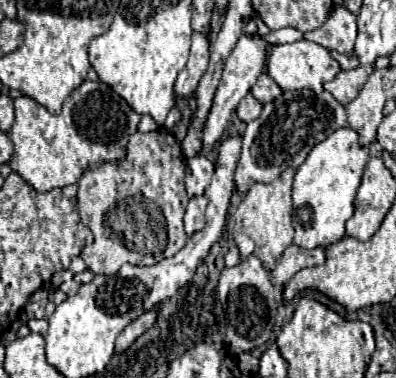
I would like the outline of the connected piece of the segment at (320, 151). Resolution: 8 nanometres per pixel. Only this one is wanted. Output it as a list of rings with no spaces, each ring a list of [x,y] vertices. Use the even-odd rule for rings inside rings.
[[[342,127],[318,143],[296,169],[292,187],[294,243],[302,249],[328,247],[344,237],[344,225],[354,211],[354,195],[368,163],[368,149],[358,145],[358,133]]]

